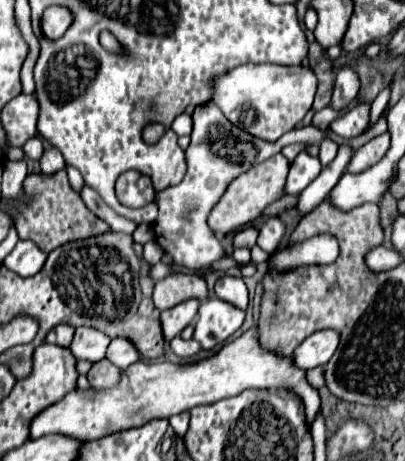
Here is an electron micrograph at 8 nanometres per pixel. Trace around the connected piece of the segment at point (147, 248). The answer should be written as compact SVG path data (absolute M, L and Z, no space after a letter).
M150 240L150 242L144 244L144 254L142 256L144 256L144 260L148 264L158 264L160 258L162 258L162 254L164 254L164 250L158 246L156 240Z

